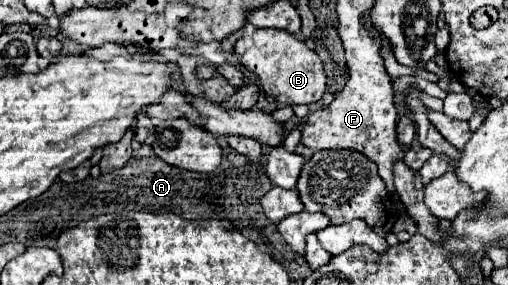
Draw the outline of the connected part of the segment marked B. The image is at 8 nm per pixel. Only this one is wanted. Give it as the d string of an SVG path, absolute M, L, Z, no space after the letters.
M256 29L250 39L238 39L234 53L242 67L252 71L266 97L272 97L284 107L292 105L310 105L322 99L326 91L326 73L322 67L320 57L306 47L304 41L288 35L286 31L274 29Z

